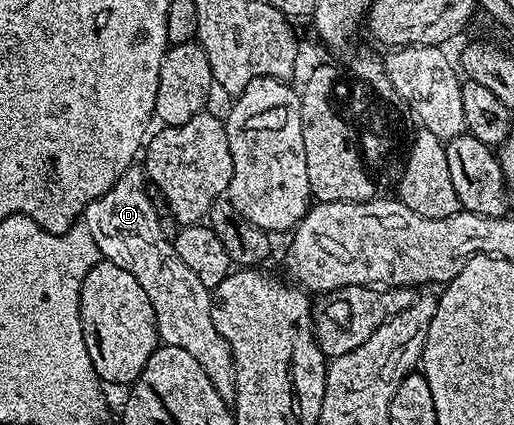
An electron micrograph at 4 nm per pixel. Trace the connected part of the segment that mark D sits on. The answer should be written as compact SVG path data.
M137 166L128 168L107 194L85 207L83 223L91 230L91 238L95 238L95 246L99 246L102 257L132 274L135 282L143 286L147 298L151 298L160 343L187 350L187 354L207 370L207 378L211 378L215 390L219 390L225 401L232 402L235 398L233 355L229 353L227 342L215 330L215 322L211 322L211 290L183 266L183 258L179 258L173 248L172 239L165 236L159 226L159 208L153 205L148 191L144 171Z

